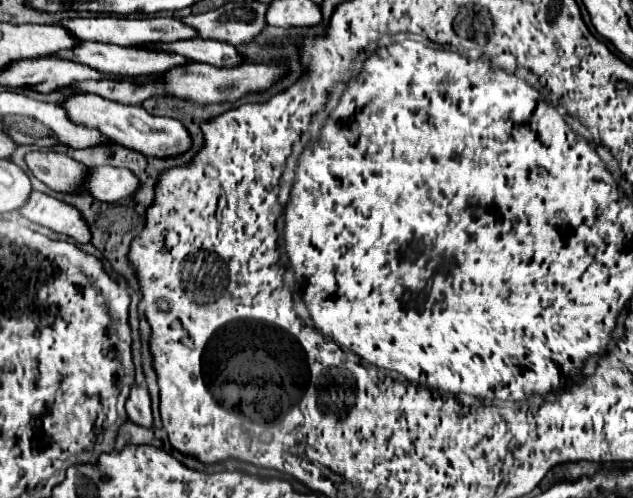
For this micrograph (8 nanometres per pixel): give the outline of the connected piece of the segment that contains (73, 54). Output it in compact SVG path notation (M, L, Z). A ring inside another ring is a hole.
M84 41L84 43L76 43L72 49L64 49L52 57L58 59L68 59L68 61L76 61L82 65L88 65L96 71L102 73L112 73L118 77L148 77L154 75L158 71L168 69L168 65L180 65L180 61L188 61L184 57L176 57L172 53L150 53L148 49L142 47L122 47L122 45L110 45L110 43L92 43L92 41Z

